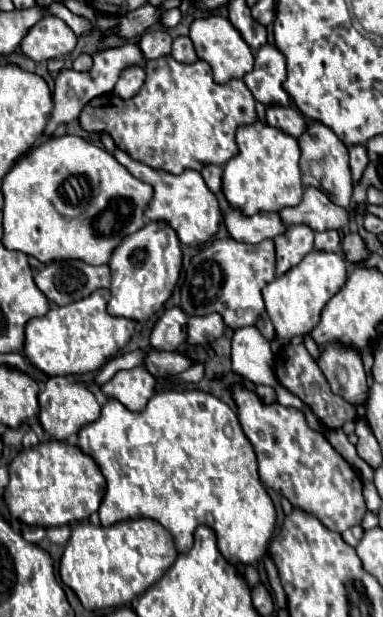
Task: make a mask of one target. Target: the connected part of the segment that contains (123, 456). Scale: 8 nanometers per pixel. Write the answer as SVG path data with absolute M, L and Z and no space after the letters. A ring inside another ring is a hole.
M161 391L149 399L141 413L133 413L119 401L109 399L101 409L101 417L79 431L79 449L97 461L107 479L105 497L99 507L103 527L149 517L159 521L173 535L179 553L187 553L193 545L195 529L205 525L215 531L217 547L231 565L255 565L267 555L267 545L275 531L275 507L259 479L255 451L235 411L217 397L203 391ZM227 425L233 427L233 437L225 435Z

